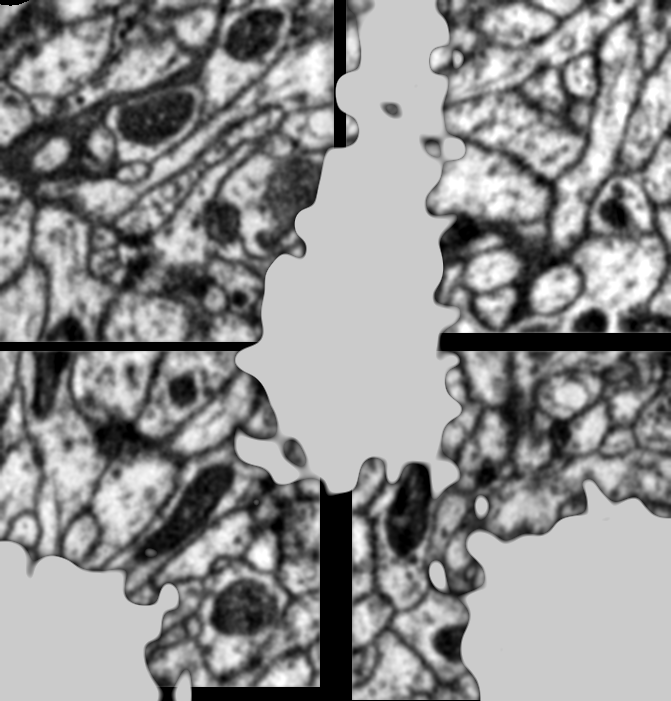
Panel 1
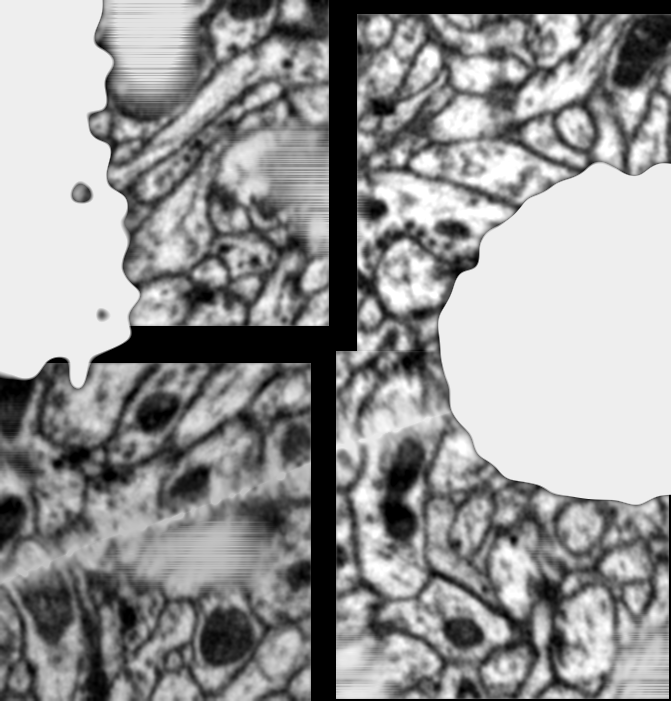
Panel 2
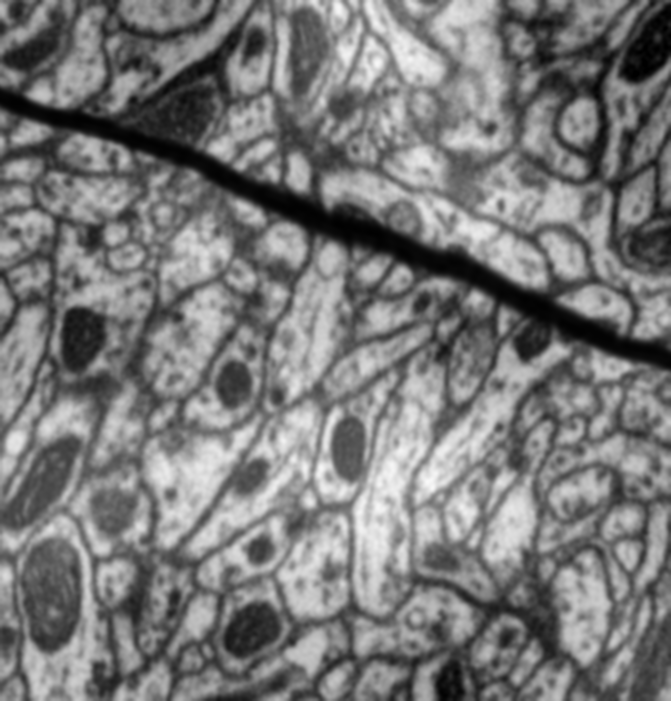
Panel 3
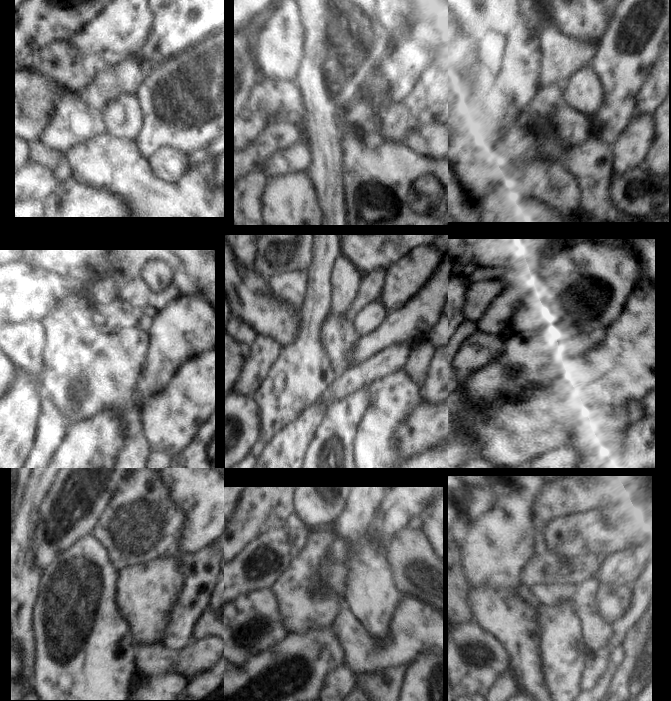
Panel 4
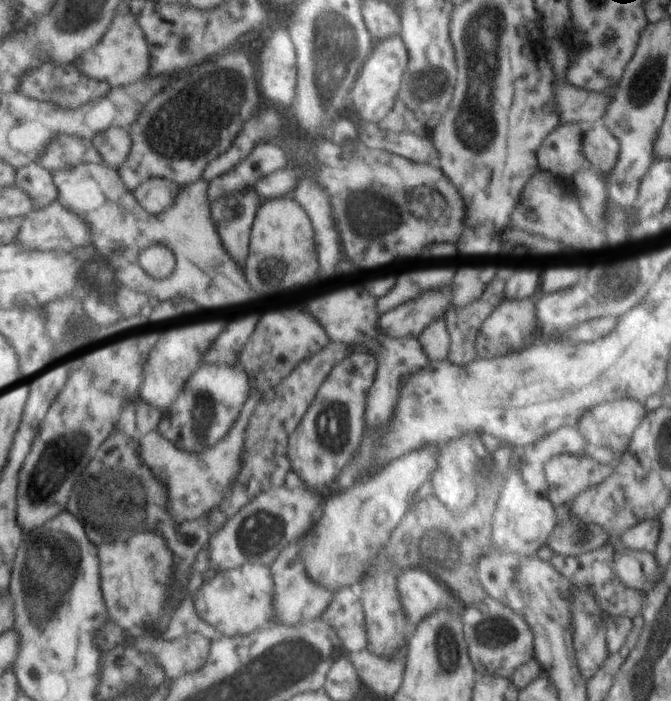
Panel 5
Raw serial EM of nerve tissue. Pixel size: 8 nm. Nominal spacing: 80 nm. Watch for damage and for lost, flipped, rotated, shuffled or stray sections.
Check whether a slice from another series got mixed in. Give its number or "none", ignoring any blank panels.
none

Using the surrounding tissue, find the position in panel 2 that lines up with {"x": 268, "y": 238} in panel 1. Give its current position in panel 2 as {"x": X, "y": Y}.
{"x": 267, "y": 209}

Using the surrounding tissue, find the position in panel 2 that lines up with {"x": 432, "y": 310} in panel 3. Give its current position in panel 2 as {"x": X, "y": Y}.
{"x": 409, "y": 346}

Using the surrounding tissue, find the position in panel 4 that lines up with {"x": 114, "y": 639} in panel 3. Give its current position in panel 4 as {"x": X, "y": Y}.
{"x": 129, "y": 642}

